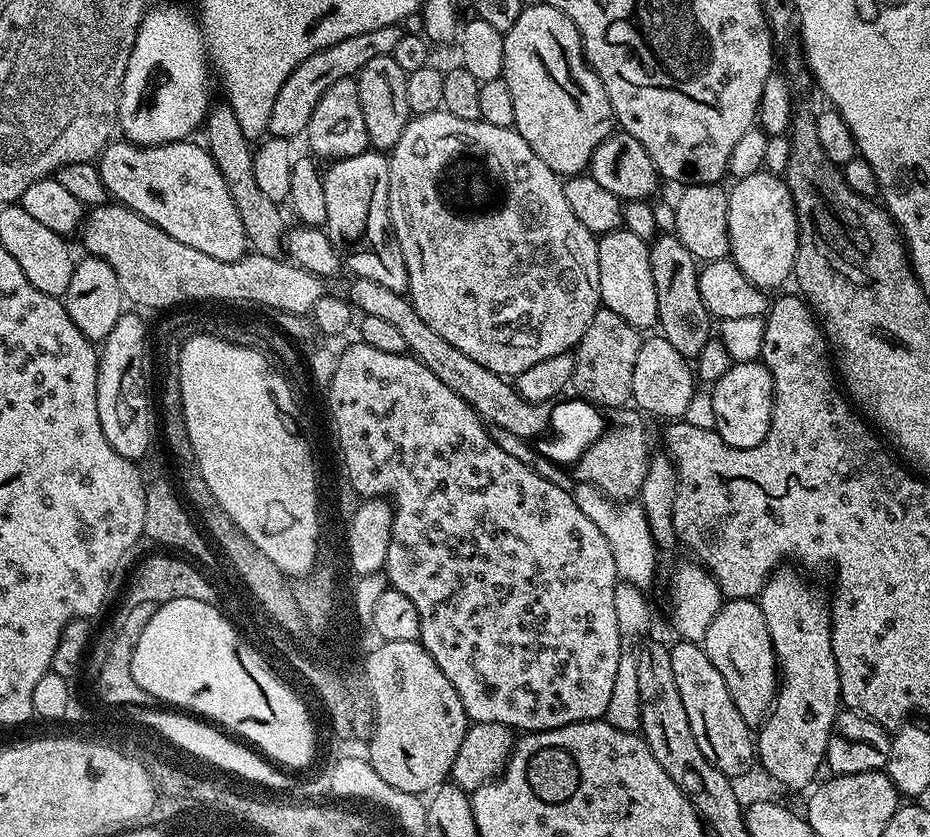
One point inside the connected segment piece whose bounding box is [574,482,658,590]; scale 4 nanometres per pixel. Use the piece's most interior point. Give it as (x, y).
(625, 524)

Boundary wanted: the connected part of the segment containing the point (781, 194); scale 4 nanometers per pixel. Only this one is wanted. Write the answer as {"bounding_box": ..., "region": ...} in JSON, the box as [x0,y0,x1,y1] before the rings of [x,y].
{"bounding_box":[726,170,798,290],"region":[[[761,170],[733,184],[728,192],[726,210],[730,259],[740,267],[742,274],[746,274],[750,283],[771,290],[793,275],[798,250],[798,222],[787,181]]]}

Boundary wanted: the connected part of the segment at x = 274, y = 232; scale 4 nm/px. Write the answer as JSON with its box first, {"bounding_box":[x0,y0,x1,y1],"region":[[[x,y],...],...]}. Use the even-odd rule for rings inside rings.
{"bounding_box":[206,102,286,258],"region":[[[226,102],[208,110],[206,119],[206,147],[217,164],[229,190],[246,234],[251,249],[262,257],[280,258],[284,252],[286,225],[280,211],[281,207],[270,201],[255,181],[253,168],[253,149],[251,141],[245,138],[241,123],[234,114],[231,105]]]}

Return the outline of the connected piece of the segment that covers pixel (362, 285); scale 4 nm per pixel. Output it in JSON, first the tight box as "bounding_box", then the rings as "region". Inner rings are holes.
{"bounding_box":[346,276,553,442],"region":[[[361,276],[355,277],[351,282],[353,284],[349,286],[348,292],[346,291],[346,296],[353,309],[360,311],[361,308],[364,316],[382,318],[400,330],[406,340],[407,351],[421,360],[427,368],[434,370],[437,378],[442,378],[442,382],[446,382],[446,386],[450,386],[450,390],[454,390],[458,398],[465,400],[481,420],[492,428],[503,426],[505,430],[510,430],[510,434],[518,434],[518,438],[529,442],[543,437],[549,431],[553,407],[551,403],[534,407],[530,402],[526,402],[526,398],[517,394],[515,387],[505,377],[494,370],[486,370],[482,362],[474,362],[470,354],[462,354],[458,346],[450,346],[450,342],[446,342],[442,334],[430,330],[430,326],[422,322],[418,310],[414,310],[411,299],[405,293],[389,290],[386,286],[370,282]]]}

